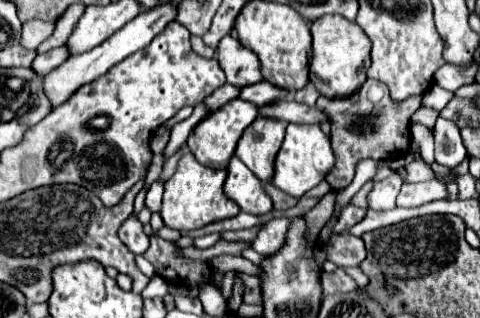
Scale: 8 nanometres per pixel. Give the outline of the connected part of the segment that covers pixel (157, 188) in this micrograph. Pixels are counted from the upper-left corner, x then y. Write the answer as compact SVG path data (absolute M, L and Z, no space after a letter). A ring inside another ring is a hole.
M156 179L156 181L150 185L148 195L146 195L146 205L148 205L152 211L160 211L162 193L164 193L164 181L162 181L162 179Z

